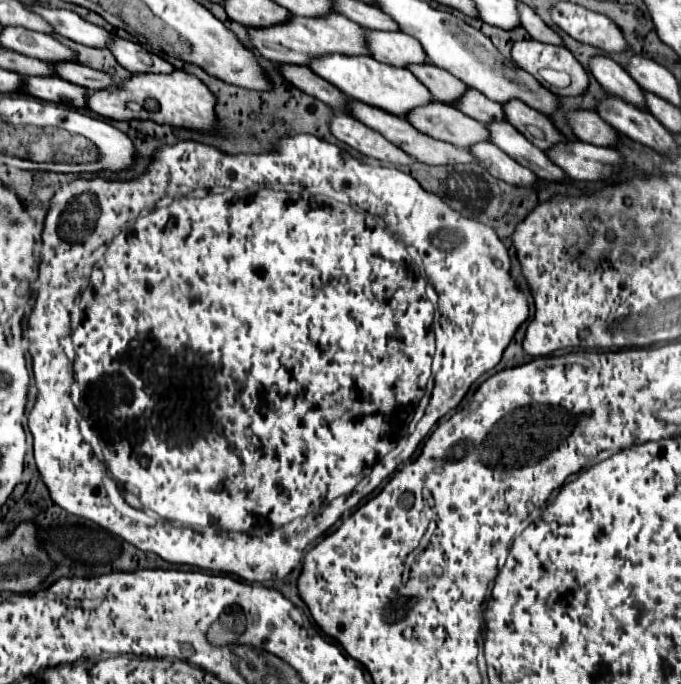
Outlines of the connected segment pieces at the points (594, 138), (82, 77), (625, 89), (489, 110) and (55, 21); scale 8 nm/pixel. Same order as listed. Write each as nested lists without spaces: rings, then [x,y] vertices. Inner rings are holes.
[[[572,111],[568,113],[568,119],[580,141],[600,147],[616,147],[620,143],[620,133],[592,111]]]
[[[56,63],[54,67],[56,67],[56,75],[60,79],[66,79],[80,87],[86,87],[90,91],[100,91],[100,87],[114,87],[110,73],[90,69],[82,63]]]
[[[592,57],[590,61],[592,75],[598,79],[598,83],[610,93],[626,99],[630,105],[638,109],[646,109],[646,97],[640,89],[640,85],[610,57]]]
[[[468,89],[466,95],[456,103],[456,107],[480,123],[506,121],[502,105],[496,101],[490,101],[488,97],[484,97],[480,91],[474,91],[474,89]]]
[[[32,5],[30,9],[36,11],[38,15],[42,15],[48,23],[52,23],[56,33],[66,37],[66,39],[72,39],[80,45],[88,45],[88,47],[96,47],[96,49],[106,49],[108,47],[110,33],[106,29],[82,19],[74,11],[48,9],[48,7],[40,7],[40,5]]]

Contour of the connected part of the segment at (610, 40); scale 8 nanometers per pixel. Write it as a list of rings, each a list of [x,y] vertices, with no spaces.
[[[558,3],[558,9],[552,11],[552,19],[562,31],[566,31],[580,43],[598,47],[608,55],[614,53],[634,55],[626,45],[626,39],[618,25],[600,13],[588,11],[574,3]]]

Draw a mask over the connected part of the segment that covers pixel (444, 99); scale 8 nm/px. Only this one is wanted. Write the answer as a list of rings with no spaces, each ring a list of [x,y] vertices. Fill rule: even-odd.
[[[410,65],[408,69],[416,75],[416,79],[420,79],[430,89],[434,99],[444,105],[454,105],[454,99],[458,99],[456,95],[462,95],[462,91],[466,91],[466,85],[460,79],[456,79],[454,75],[436,65]]]

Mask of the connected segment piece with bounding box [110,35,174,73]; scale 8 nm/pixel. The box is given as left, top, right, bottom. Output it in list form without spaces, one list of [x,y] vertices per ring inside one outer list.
[[[112,35],[110,51],[114,53],[116,61],[132,73],[170,73],[174,71],[174,65],[168,63],[166,59],[158,57],[156,53],[148,51],[146,47],[138,43],[120,39],[116,35]]]

